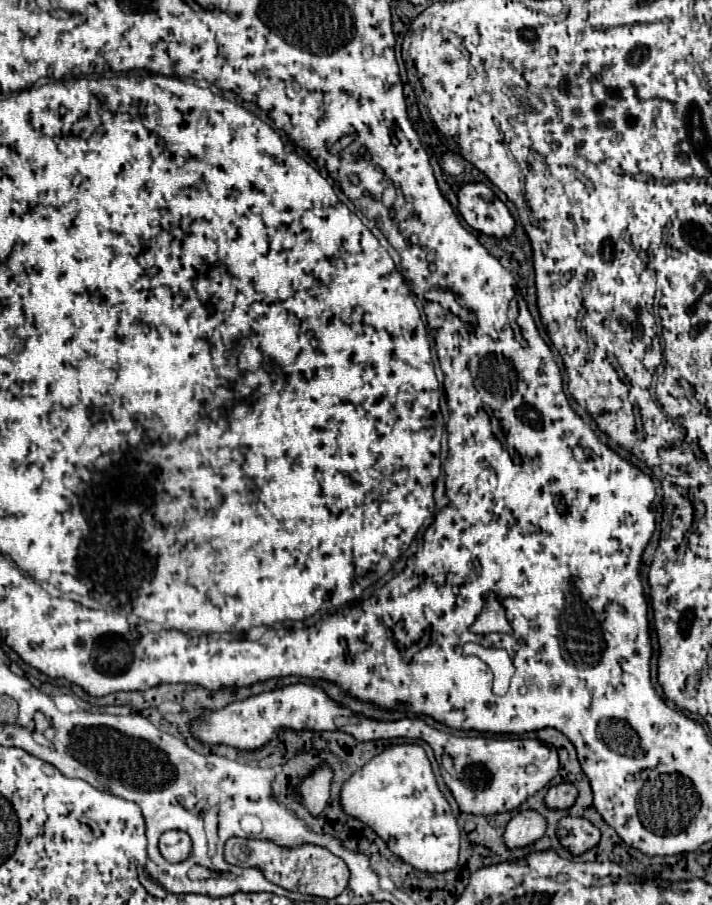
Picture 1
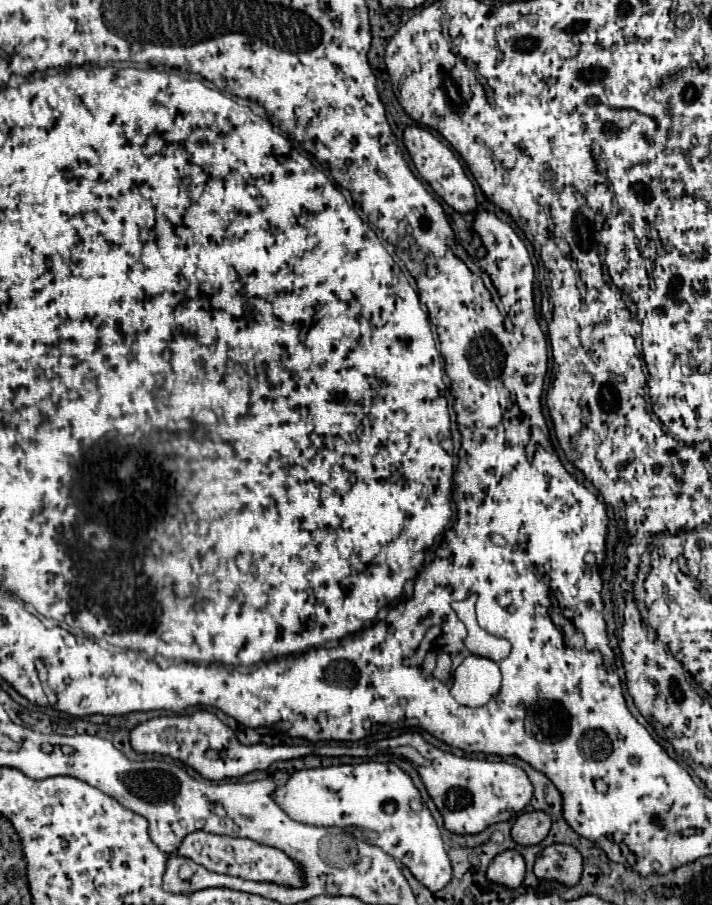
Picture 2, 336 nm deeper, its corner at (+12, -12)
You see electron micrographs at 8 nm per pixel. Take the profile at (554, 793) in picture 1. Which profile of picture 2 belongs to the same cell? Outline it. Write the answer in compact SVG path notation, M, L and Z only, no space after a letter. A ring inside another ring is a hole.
M531 811L517 817L511 829L511 839L519 845L541 843L551 829L551 819L543 811Z

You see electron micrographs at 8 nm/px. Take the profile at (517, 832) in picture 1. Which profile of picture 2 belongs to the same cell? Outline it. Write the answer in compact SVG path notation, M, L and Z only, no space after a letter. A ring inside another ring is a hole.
M505 851L493 859L485 877L507 889L519 889L525 877L525 861L517 851Z

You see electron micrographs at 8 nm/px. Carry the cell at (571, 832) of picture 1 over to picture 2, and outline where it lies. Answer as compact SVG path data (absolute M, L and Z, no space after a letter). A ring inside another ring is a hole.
M549 845L535 861L537 879L557 881L565 887L573 887L581 879L581 853L571 845Z

